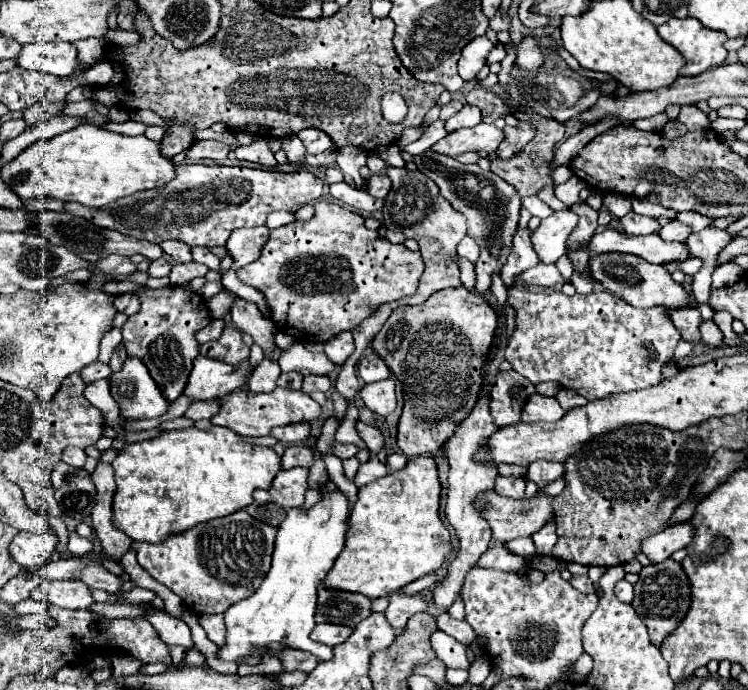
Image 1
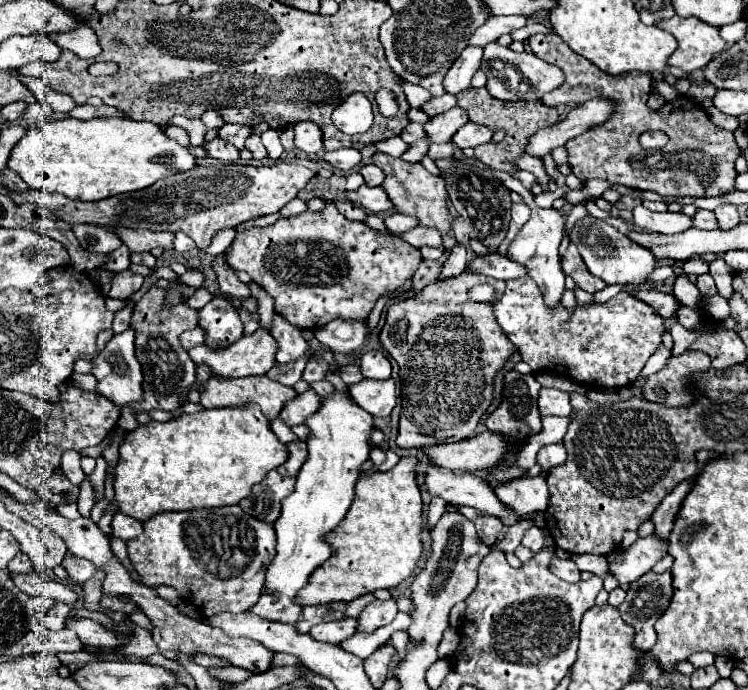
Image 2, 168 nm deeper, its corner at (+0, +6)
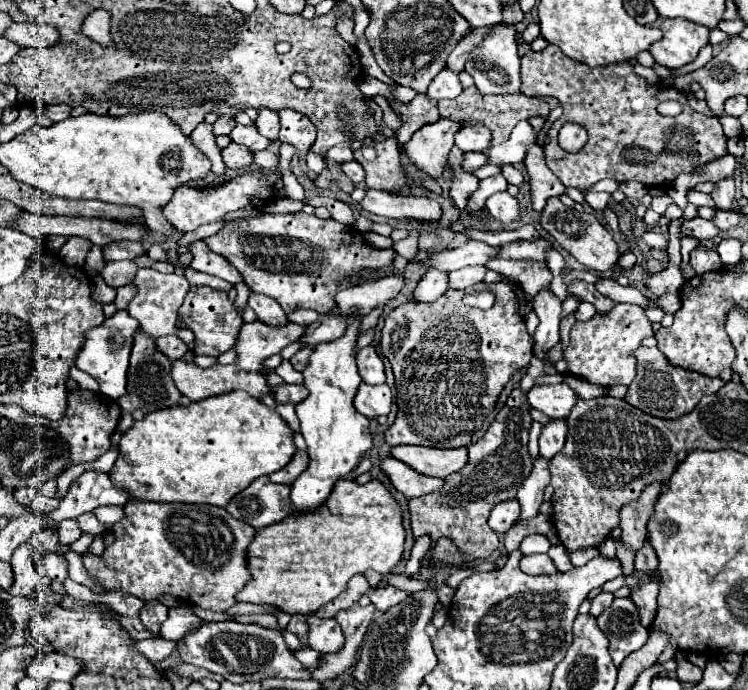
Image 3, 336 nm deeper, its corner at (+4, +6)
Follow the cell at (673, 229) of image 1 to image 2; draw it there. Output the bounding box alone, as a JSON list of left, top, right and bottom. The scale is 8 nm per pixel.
[691,209,717,229]

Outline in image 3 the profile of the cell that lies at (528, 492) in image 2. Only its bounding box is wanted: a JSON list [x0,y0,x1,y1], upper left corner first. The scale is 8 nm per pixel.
[489,501,519,533]

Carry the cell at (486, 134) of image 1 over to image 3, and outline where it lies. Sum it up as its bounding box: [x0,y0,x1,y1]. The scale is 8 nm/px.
[455,125,491,151]

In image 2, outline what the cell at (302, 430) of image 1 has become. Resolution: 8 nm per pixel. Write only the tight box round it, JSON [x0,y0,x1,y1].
[279,389,321,427]

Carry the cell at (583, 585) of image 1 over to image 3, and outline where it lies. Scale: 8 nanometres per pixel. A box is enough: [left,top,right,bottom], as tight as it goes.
[519,555,557,575]

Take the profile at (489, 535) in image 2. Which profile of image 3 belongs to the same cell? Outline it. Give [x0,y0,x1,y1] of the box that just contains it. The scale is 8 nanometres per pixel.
[409,385,533,567]

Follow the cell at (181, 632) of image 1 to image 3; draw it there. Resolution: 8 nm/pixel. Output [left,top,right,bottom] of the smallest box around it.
[295,647,321,667]

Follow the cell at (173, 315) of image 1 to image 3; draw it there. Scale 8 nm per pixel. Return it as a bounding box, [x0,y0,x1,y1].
[117,333,181,413]

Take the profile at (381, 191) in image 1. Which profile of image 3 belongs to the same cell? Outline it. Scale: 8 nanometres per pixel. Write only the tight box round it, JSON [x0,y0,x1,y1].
[341,161,365,183]

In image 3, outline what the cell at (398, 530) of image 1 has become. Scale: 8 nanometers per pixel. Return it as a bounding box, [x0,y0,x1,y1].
[235,479,405,615]

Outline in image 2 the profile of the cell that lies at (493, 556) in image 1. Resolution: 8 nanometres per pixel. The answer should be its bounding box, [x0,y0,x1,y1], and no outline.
[493,521,533,553]

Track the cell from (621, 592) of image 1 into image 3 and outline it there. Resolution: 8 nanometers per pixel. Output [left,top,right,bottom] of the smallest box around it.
[589,591,614,617]

